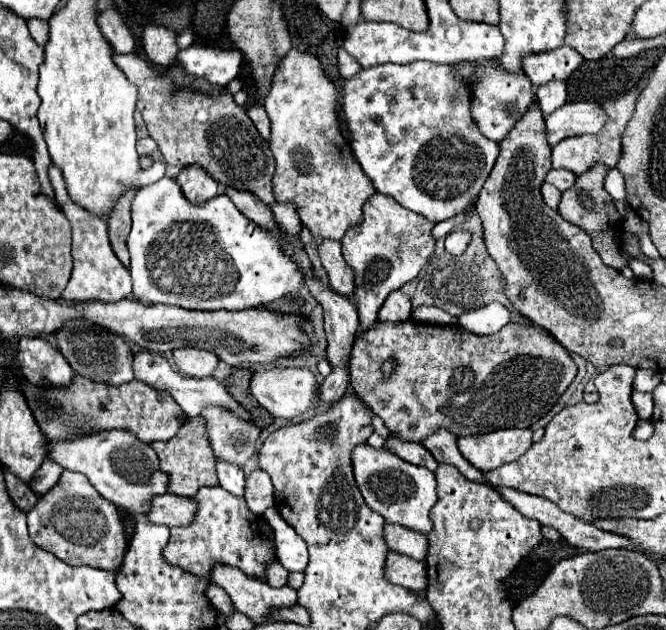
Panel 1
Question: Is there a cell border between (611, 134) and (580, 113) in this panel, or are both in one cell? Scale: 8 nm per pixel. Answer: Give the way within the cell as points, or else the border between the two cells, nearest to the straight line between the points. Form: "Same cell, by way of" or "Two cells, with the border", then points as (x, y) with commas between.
Two cells, with the border (551, 148), (562, 141), (562, 139), (567, 139), (568, 137), (583, 135), (584, 133), (599, 133), (607, 121), (607, 114), (599, 104)

